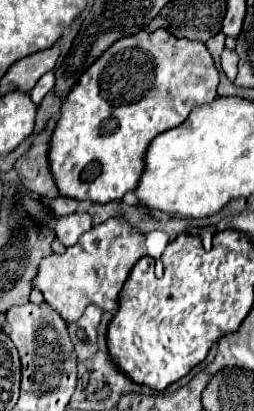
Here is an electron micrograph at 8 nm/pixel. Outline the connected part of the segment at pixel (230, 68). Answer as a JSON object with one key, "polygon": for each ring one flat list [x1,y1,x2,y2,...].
{"polygon":[[223,48,223,54,221,54,221,66,223,66,223,72,227,74,229,80,235,80,235,74,237,74,237,54,229,48]]}

